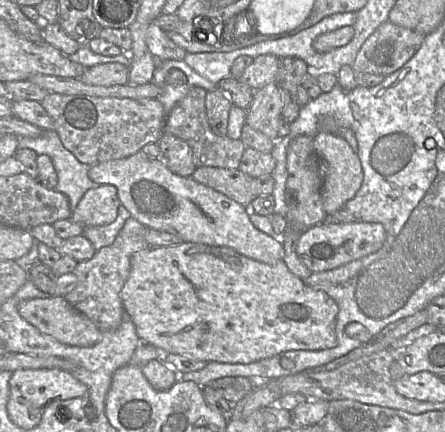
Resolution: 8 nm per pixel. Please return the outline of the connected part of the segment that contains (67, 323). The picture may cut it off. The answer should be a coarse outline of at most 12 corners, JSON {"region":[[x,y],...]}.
{"region":[[62,296],[18,305],[40,332],[90,347],[102,331]]}

